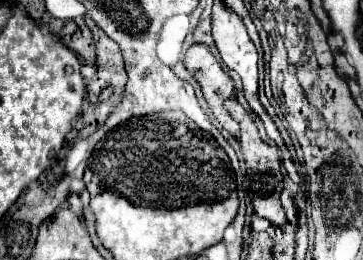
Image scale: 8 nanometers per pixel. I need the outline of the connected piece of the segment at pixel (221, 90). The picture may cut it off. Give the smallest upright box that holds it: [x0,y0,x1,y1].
[185,44,239,136]

